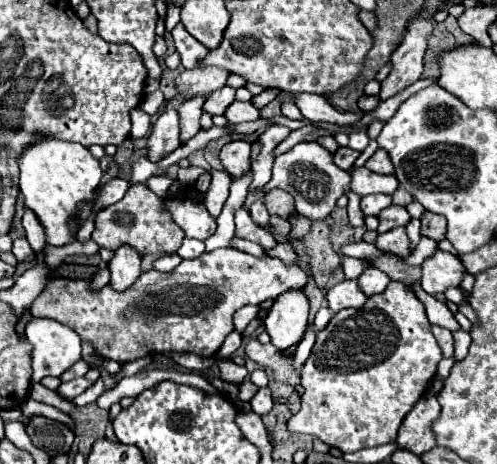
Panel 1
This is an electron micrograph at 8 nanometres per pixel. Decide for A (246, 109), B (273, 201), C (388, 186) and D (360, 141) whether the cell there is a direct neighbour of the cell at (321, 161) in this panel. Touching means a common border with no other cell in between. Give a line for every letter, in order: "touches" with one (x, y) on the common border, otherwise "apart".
A: apart
B: touches (286, 192)
C: touches (350, 179)
D: apart

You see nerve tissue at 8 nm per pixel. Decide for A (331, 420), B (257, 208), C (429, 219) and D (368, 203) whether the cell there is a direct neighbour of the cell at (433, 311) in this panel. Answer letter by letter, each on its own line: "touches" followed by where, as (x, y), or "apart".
A: touches (422, 304)
B: apart
C: apart
D: apart

